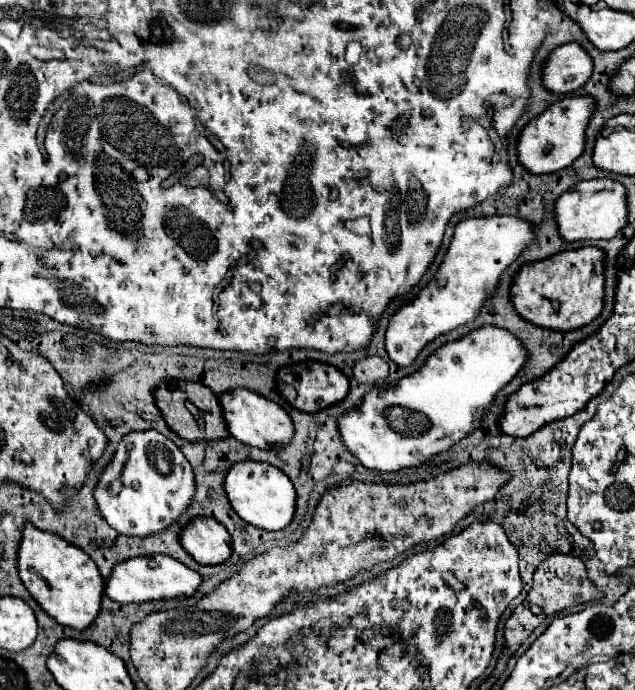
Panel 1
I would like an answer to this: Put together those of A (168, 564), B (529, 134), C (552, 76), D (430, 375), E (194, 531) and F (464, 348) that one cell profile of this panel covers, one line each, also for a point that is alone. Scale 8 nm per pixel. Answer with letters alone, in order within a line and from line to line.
A
B
C
D F
E

